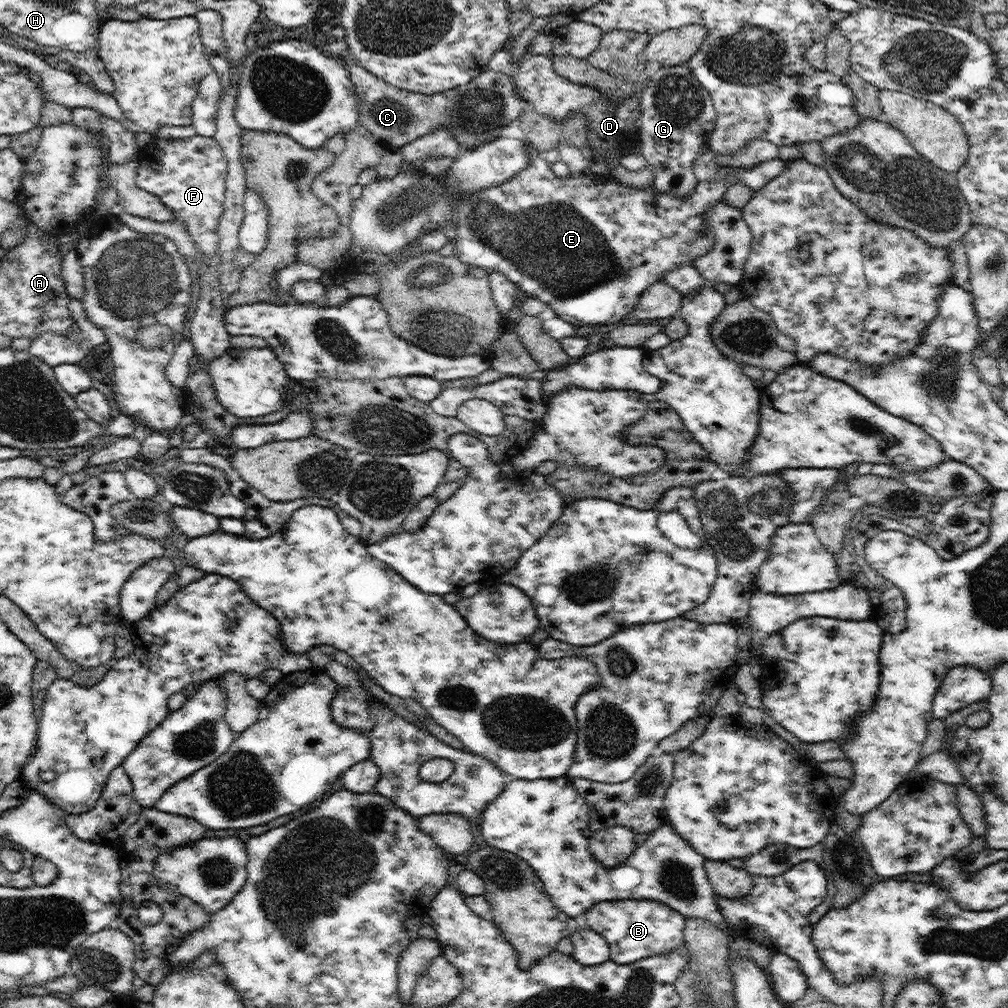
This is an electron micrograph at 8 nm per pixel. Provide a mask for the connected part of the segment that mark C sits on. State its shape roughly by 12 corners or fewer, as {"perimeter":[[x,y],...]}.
{"perimeter":[[346,67],[359,122],[386,149],[450,128],[468,150],[524,112],[485,69],[434,95]]}

